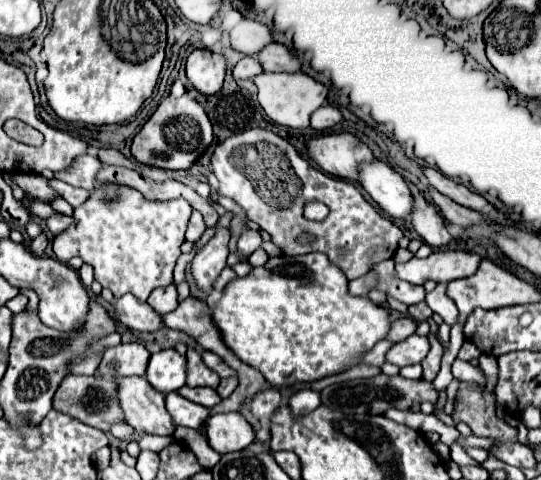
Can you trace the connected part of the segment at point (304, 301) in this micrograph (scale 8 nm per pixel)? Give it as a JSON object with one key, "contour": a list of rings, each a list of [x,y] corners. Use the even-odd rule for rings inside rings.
{"contour":[[[312,252],[304,256],[270,258],[264,266],[252,268],[248,276],[230,280],[212,310],[212,322],[238,360],[260,370],[272,386],[280,388],[296,382],[314,382],[350,368],[360,354],[388,334],[390,316],[382,306],[376,306],[368,298],[350,296],[348,280],[342,270],[332,266],[322,252]]]}

